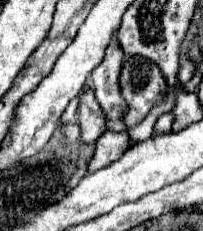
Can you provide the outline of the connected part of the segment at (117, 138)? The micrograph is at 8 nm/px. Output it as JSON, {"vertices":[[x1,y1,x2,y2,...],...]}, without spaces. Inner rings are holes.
{"vertices":[[104,131,102,137,94,143,94,155,88,161,88,173,104,169,112,161,120,159,126,149,128,149,128,133,126,131,122,131,122,133]]}

